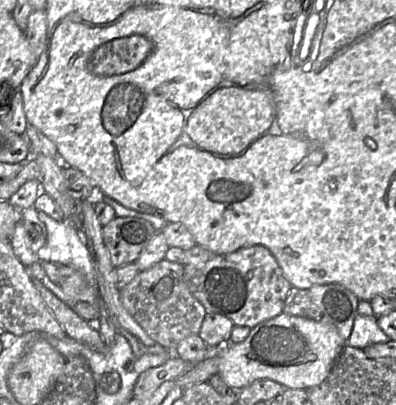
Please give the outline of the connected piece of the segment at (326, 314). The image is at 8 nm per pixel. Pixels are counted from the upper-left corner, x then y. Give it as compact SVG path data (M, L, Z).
M341 284L315 285L308 289L292 286L283 313L331 324L347 341L358 314L359 301L354 293Z

